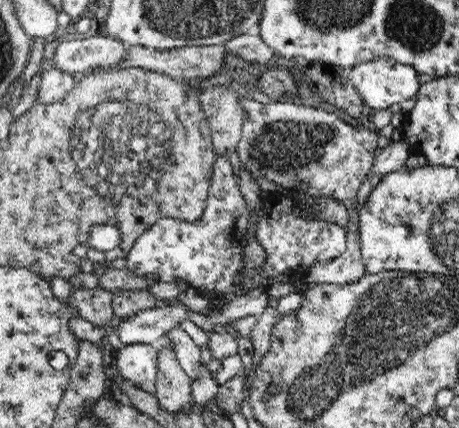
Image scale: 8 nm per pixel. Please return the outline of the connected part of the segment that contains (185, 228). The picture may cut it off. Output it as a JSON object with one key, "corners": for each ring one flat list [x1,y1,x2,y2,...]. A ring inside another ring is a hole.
{"corners":[[215,157,209,196,201,218,190,224,174,218,163,217,158,223,152,224,129,251,126,257,126,269,135,273,137,277,156,273,160,274,163,280,180,279,207,297,221,295,221,297,233,298,234,291,236,291,234,279,243,269,242,257,244,257,249,221,248,206,246,206,246,200,240,192,239,182,232,174,232,165,228,162,228,158]]}

